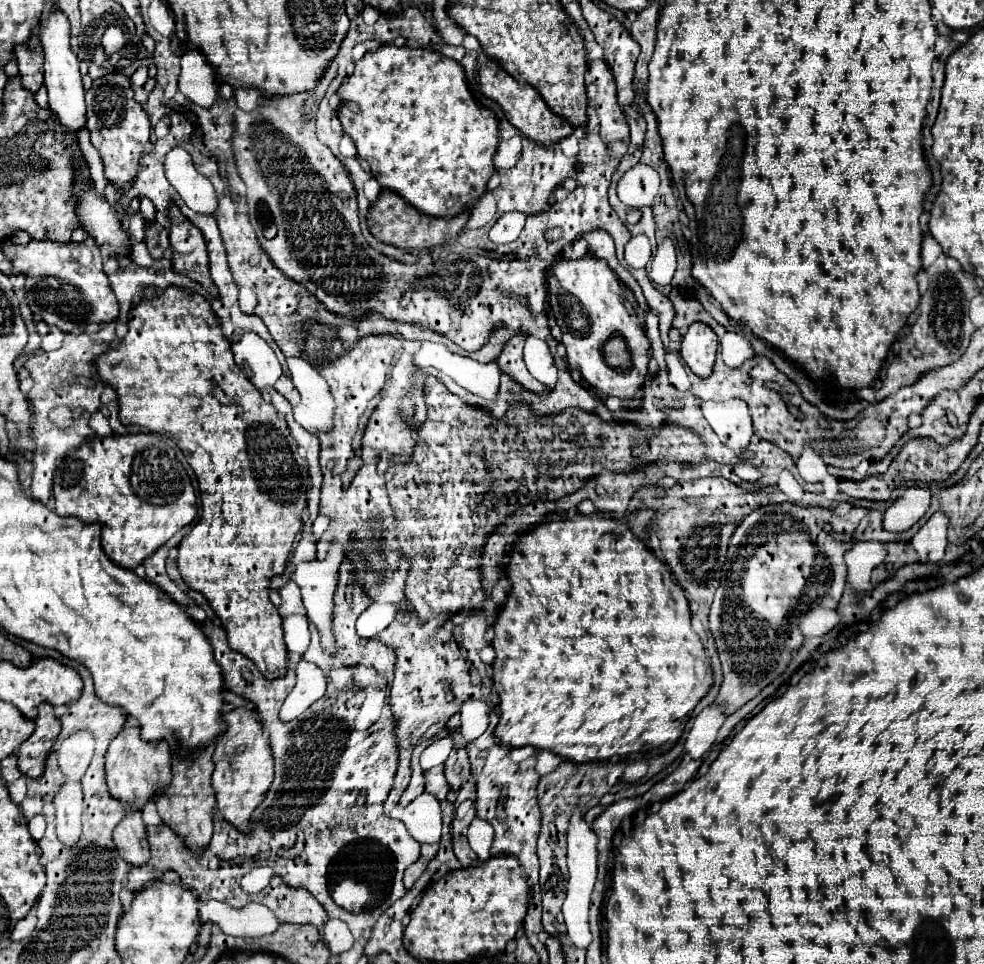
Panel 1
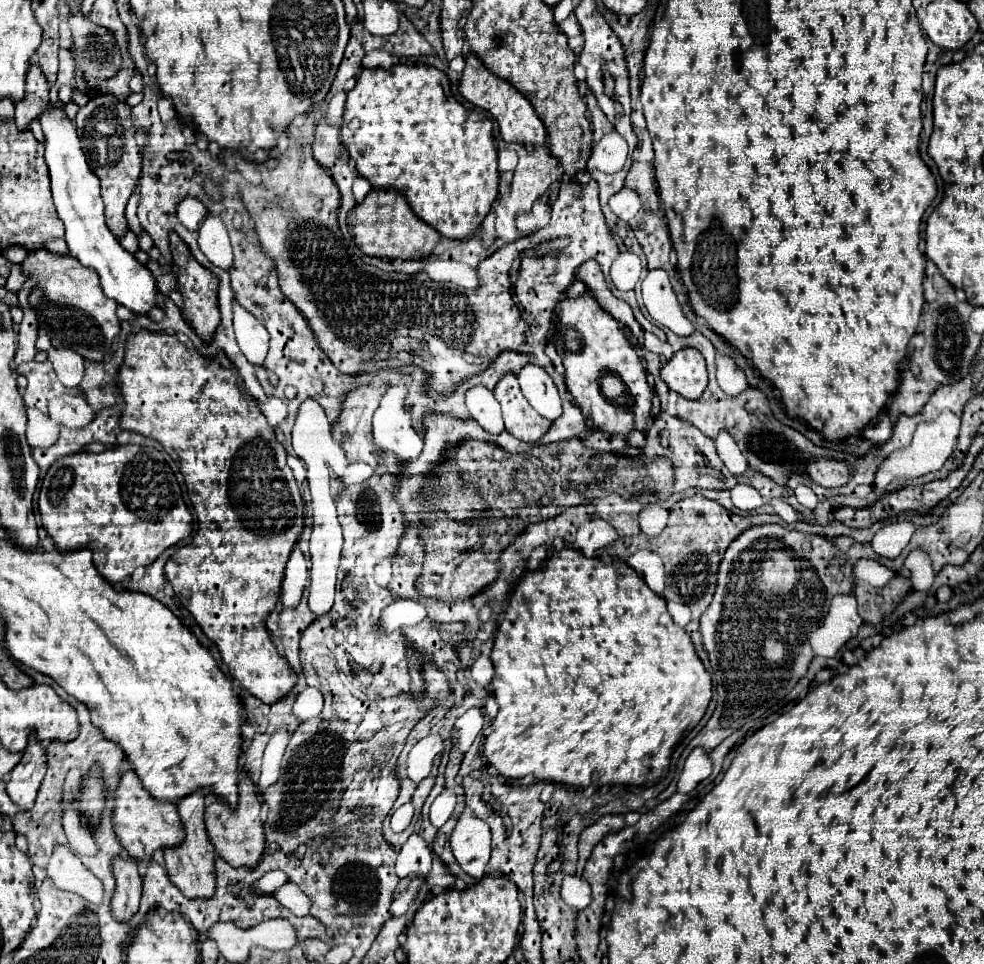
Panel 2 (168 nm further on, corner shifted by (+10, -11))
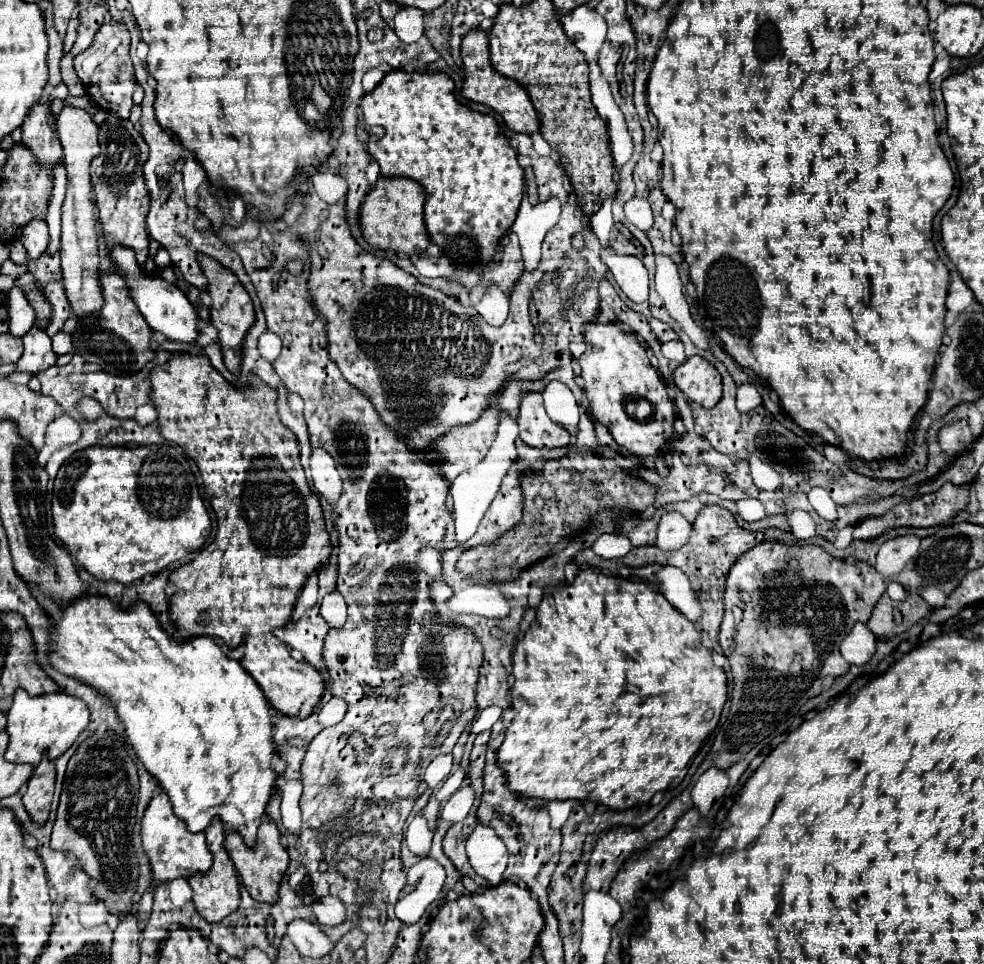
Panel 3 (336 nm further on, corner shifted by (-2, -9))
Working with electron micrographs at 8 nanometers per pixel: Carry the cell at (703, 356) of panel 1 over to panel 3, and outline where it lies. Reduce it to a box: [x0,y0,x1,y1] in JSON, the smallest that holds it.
[674,357,722,407]

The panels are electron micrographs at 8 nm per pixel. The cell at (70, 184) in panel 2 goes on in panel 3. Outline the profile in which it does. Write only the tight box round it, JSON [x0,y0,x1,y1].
[112,247,198,343]

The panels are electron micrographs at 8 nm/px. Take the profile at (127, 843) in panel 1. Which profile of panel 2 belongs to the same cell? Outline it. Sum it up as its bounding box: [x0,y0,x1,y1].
[112,851,142,921]

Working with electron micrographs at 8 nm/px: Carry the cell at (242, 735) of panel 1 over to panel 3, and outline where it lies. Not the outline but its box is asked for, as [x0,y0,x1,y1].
[226,821,288,903]

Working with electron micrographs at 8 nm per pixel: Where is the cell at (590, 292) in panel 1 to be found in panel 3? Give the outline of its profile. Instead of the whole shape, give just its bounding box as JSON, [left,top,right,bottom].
[578,323,674,461]

